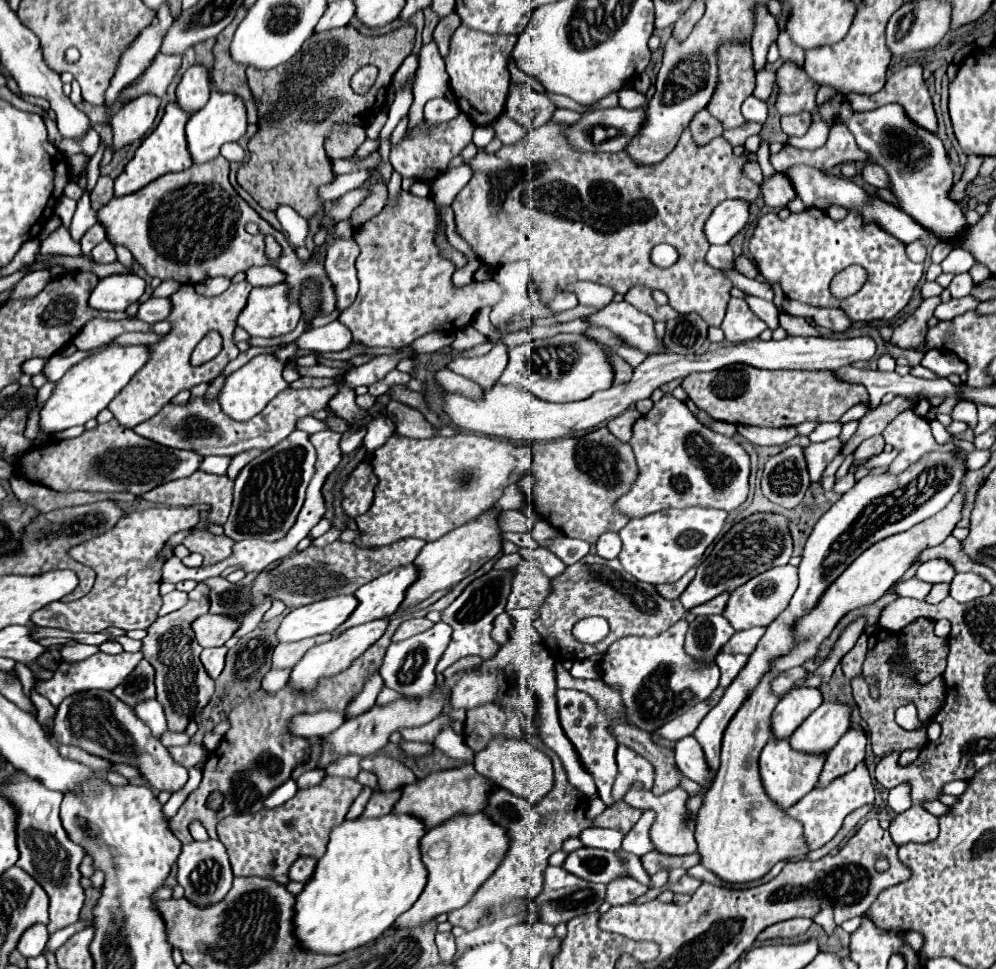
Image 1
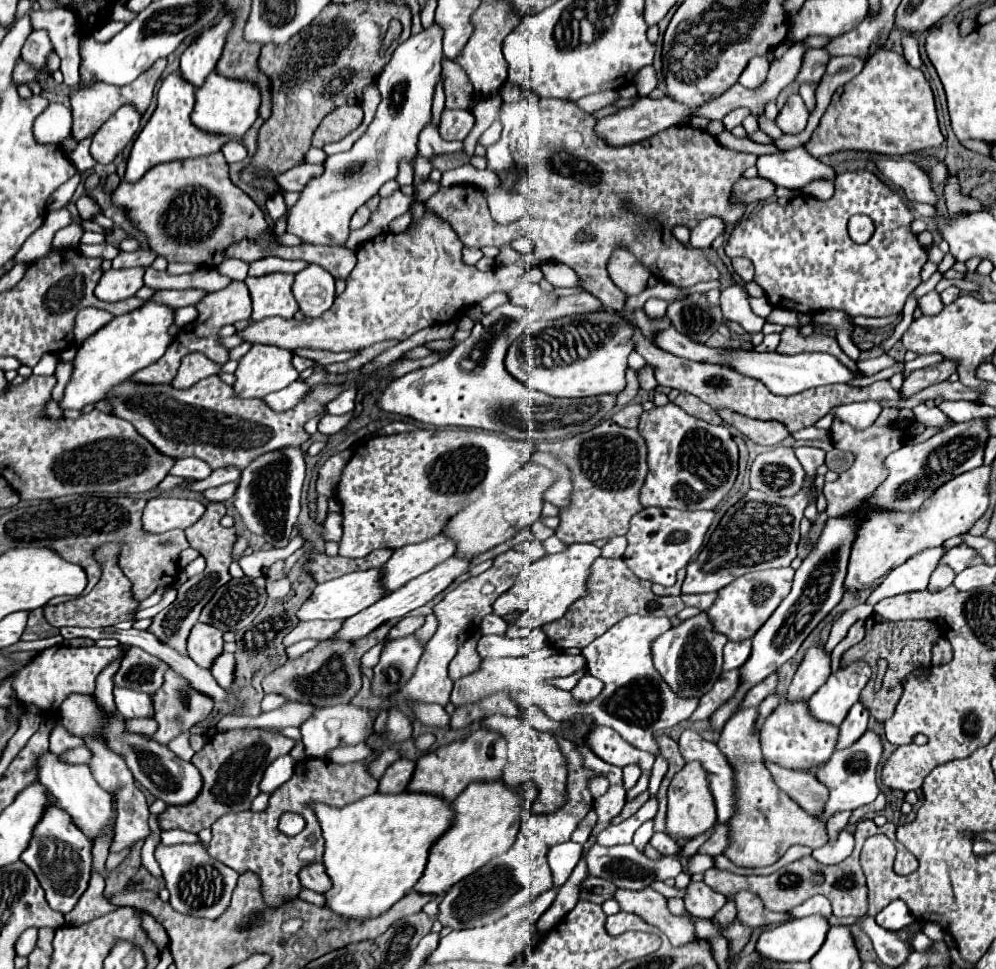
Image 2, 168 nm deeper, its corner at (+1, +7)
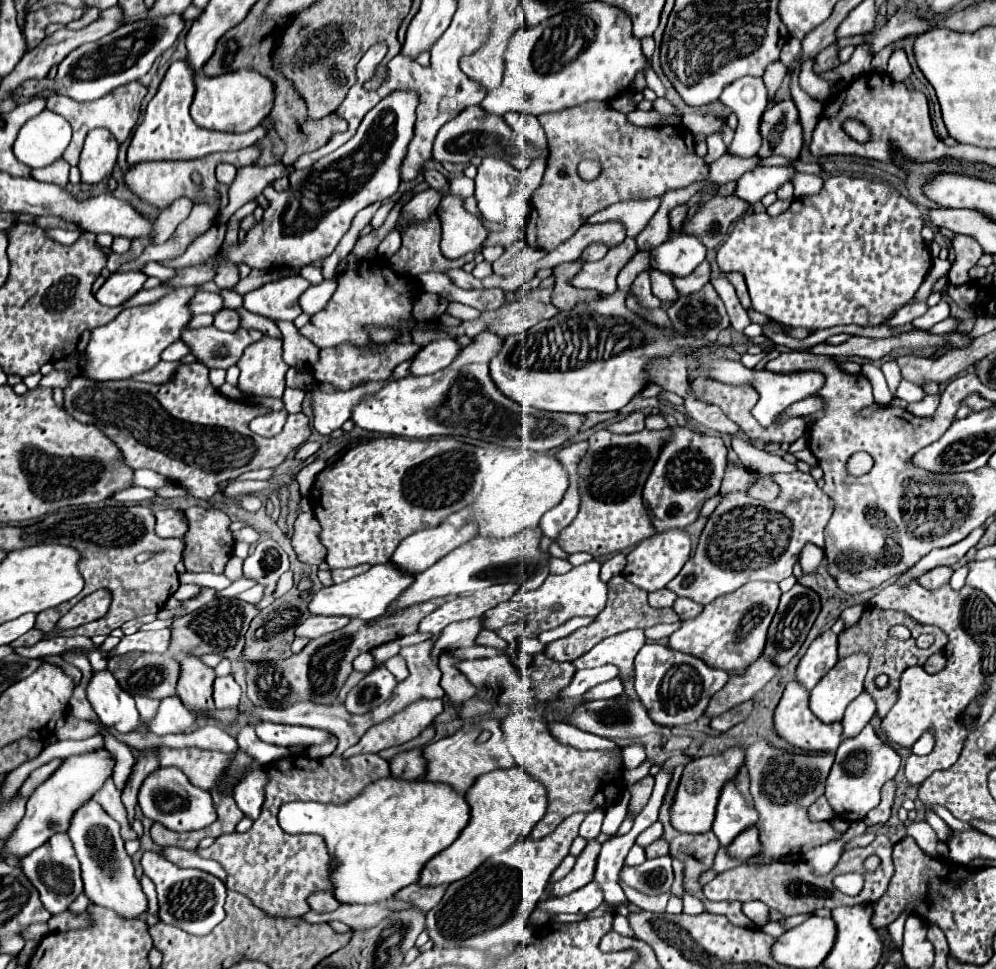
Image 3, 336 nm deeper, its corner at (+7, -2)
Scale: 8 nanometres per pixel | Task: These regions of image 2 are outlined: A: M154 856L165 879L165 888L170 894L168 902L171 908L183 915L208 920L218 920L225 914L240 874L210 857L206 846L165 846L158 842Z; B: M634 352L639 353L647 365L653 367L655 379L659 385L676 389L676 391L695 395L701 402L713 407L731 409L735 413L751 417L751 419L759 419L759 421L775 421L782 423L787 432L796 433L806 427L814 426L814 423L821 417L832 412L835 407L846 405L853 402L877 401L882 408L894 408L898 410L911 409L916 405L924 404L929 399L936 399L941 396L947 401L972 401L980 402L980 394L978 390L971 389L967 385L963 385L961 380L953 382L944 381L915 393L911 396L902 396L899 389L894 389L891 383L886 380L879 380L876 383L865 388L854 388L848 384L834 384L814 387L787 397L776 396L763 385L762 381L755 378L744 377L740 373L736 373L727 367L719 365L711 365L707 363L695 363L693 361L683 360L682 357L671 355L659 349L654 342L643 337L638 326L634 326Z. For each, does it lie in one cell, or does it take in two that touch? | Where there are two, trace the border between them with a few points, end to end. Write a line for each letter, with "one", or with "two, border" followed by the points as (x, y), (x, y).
A: one
B: one

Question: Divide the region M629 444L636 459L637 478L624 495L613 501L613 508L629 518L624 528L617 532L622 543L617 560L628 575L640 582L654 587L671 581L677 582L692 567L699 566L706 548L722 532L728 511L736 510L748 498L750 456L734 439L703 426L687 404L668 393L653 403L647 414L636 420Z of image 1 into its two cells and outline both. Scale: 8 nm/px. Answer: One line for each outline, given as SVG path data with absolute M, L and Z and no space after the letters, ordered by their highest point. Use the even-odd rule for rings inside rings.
M664 394L653 403L652 409L640 416L632 428L629 441L637 464L637 478L624 495L613 501L613 508L629 519L638 519L666 509L681 509L689 506L711 507L726 511L736 510L748 498L750 492L750 456L741 444L732 438L703 426L697 415L673 394Z
M689 506L681 509L666 509L643 518L629 519L624 528L617 532L621 538L622 548L617 560L628 575L636 580L652 584L677 582L692 567L698 567L706 552L717 536L722 532L728 511L711 508Z

